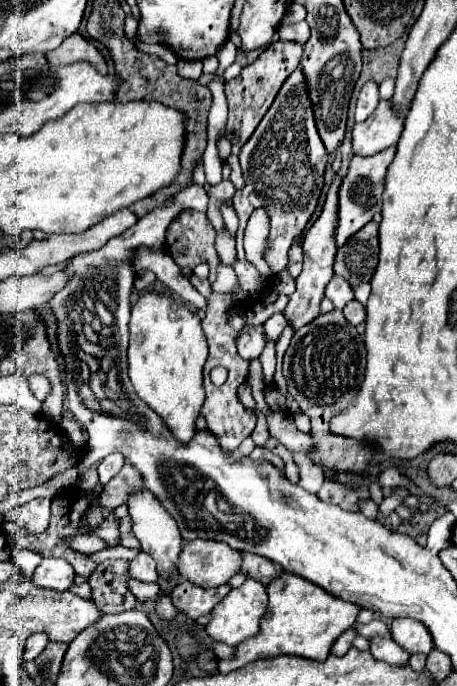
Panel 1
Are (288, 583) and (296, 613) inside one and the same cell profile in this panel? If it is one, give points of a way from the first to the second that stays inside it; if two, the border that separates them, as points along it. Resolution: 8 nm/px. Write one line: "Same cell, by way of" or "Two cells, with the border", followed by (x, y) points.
Same cell, by way of (290, 598)

